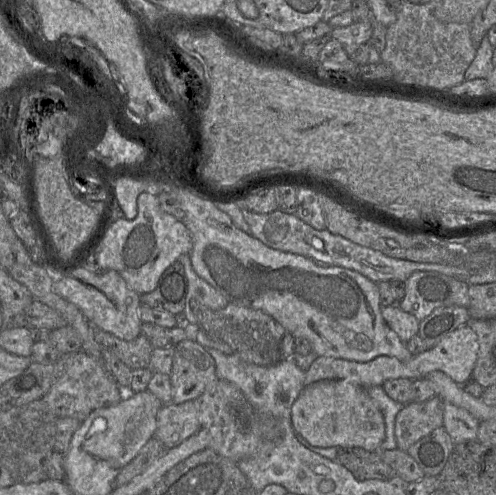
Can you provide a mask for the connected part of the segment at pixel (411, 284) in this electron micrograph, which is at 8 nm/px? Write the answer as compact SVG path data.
M414 272L405 281L405 296L397 305L421 321L439 307L468 308L468 288L468 284L438 272Z

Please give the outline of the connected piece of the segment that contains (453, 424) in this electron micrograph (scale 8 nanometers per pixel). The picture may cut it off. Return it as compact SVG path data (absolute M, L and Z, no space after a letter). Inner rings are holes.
M443 402L443 426L454 445L477 440L480 421L466 409Z

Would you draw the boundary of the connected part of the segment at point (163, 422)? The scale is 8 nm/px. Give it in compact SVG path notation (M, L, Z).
M194 399L181 404L175 404L172 401L167 405L163 405L157 413L156 423L154 437L160 440L166 449L173 448L200 429L199 402Z

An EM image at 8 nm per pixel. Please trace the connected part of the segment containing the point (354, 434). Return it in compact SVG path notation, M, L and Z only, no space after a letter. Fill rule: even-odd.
M321 380L307 385L292 406L292 426L315 447L361 447L380 451L385 438L384 416L367 389L348 380Z

